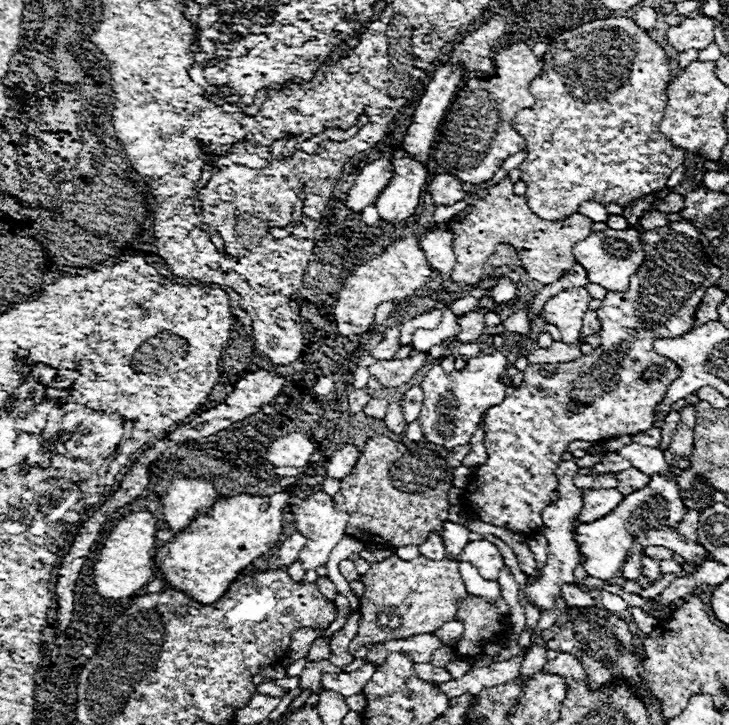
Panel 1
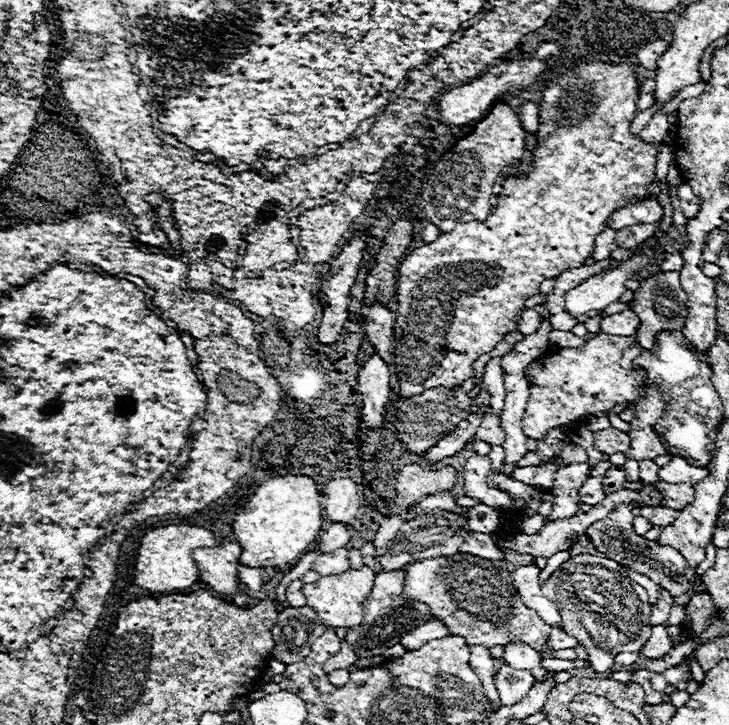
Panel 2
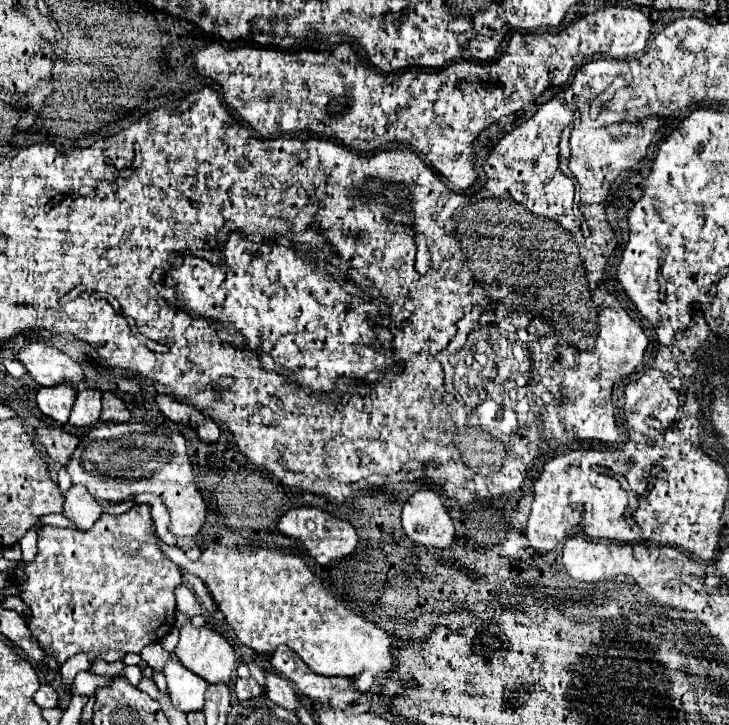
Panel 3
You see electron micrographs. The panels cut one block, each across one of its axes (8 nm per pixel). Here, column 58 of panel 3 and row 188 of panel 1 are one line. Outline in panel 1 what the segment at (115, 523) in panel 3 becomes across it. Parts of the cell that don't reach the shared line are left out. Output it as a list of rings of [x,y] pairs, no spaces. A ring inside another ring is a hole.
[[[608,16],[608,18],[602,18],[602,20],[592,20],[592,22],[586,22],[578,28],[572,28],[568,32],[562,32],[556,40],[552,40],[548,44],[548,50],[546,54],[542,56],[542,76],[538,80],[532,82],[530,86],[530,92],[534,94],[536,98],[536,104],[530,108],[530,110],[520,110],[516,114],[516,118],[512,120],[512,126],[514,130],[524,136],[526,140],[526,160],[520,164],[520,172],[522,172],[522,182],[526,182],[528,186],[528,192],[526,192],[526,200],[528,200],[528,206],[534,214],[538,214],[540,218],[546,218],[546,220],[566,220],[570,214],[578,212],[578,206],[584,202],[584,200],[594,200],[594,202],[600,202],[602,206],[606,204],[620,204],[622,208],[626,208],[630,202],[638,200],[638,198],[644,198],[652,192],[658,192],[662,188],[666,188],[666,182],[670,178],[670,174],[684,164],[686,160],[686,154],[682,152],[682,148],[672,148],[672,142],[664,138],[664,134],[658,130],[660,122],[662,122],[662,116],[664,116],[664,108],[666,108],[666,84],[670,80],[670,60],[666,56],[666,52],[662,50],[662,46],[658,46],[644,28],[640,28],[632,18],[626,18],[626,16]],[[620,50],[632,50],[632,56],[604,56],[604,54],[620,54]],[[570,92],[592,92],[588,96],[580,96],[580,98],[574,98]]]

